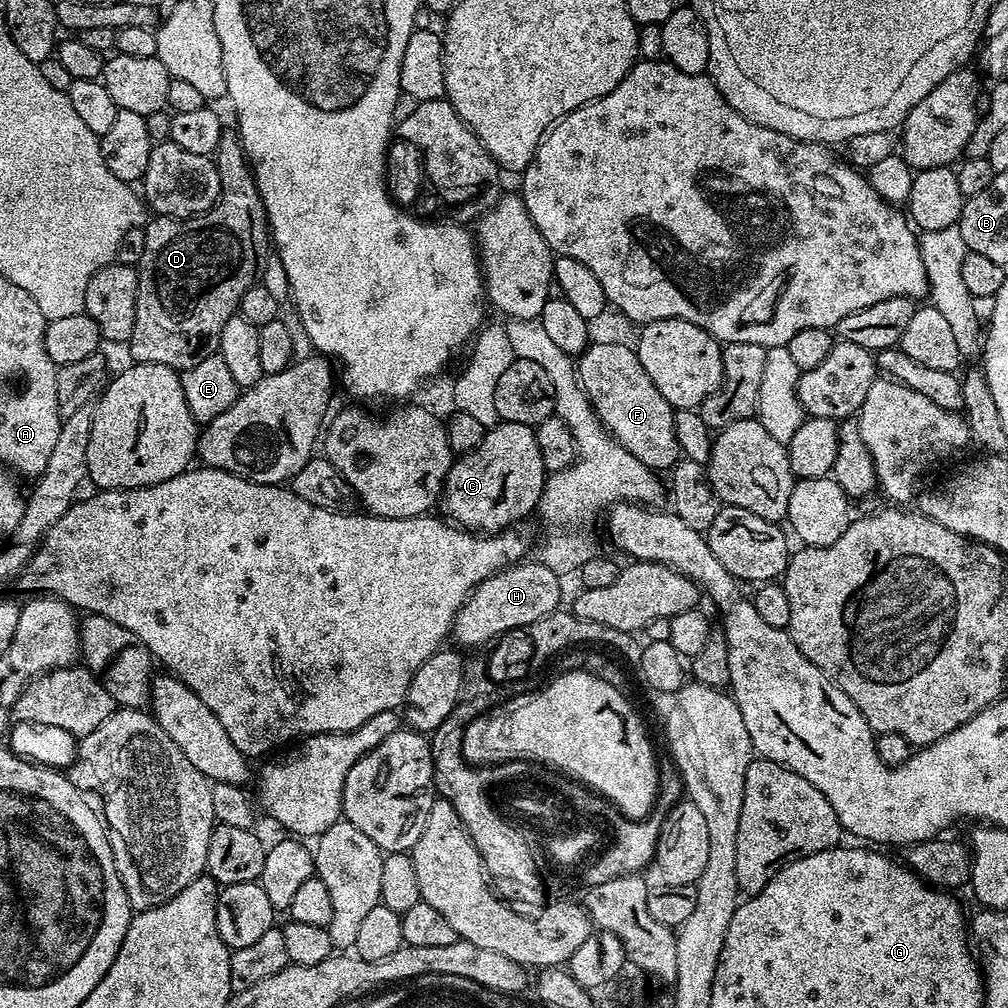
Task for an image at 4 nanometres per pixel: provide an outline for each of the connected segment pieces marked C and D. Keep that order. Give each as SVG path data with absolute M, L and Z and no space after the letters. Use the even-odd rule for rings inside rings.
M498 422L487 429L482 442L474 450L457 455L452 461L452 468L444 483L442 493L443 515L451 523L477 534L491 534L511 529L523 516L537 511L540 495L544 489L546 473L542 462L542 450L538 450L536 433L533 425L510 422Z
M221 131L214 161L218 178L221 179L221 190L216 204L208 212L188 219L156 214L143 225L146 250L138 265L140 277L134 330L126 342L131 359L137 364L161 364L167 368L183 370L198 366L202 358L213 355L220 346L222 326L226 326L226 322L237 315L242 294L246 294L250 286L258 283L270 259L268 215L262 206L250 161L235 131Z

